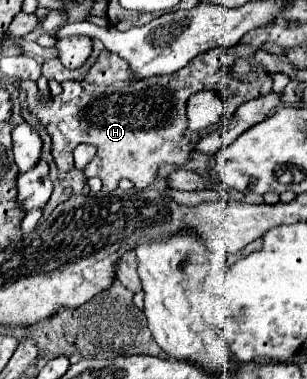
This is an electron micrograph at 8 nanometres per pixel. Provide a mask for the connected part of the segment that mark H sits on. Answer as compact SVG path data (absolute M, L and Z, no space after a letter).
M250 46L214 48L190 60L190 66L184 66L178 74L134 82L134 76L130 74L126 62L104 50L82 82L65 81L62 84L62 94L50 98L44 104L36 82L24 80L20 88L28 94L30 112L36 114L40 124L52 136L52 156L60 170L72 170L72 150L78 144L94 144L97 148L96 155L84 169L88 178L100 176L104 182L104 192L114 192L122 178L128 178L138 190L142 190L150 184L154 168L162 164L184 164L190 158L198 136L210 132L210 128L206 132L188 130L186 104L192 94L200 90L216 90L226 102L228 116L242 102L272 92L272 80L262 72L258 72L258 82L252 84L242 84L234 78L226 78L222 68L232 66L238 56L250 58Z

